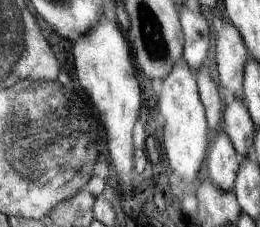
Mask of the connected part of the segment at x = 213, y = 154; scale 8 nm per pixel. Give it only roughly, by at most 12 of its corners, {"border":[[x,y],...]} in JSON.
{"border":[[228,135],[211,137],[210,182],[233,192],[241,165]]}

